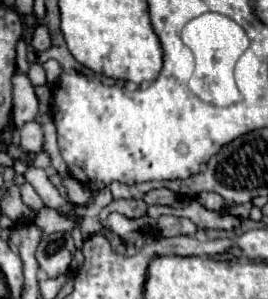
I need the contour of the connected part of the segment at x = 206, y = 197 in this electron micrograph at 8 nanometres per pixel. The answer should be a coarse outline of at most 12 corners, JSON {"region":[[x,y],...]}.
{"region":[[200,192],[198,200],[208,210],[224,208],[222,196]]}

